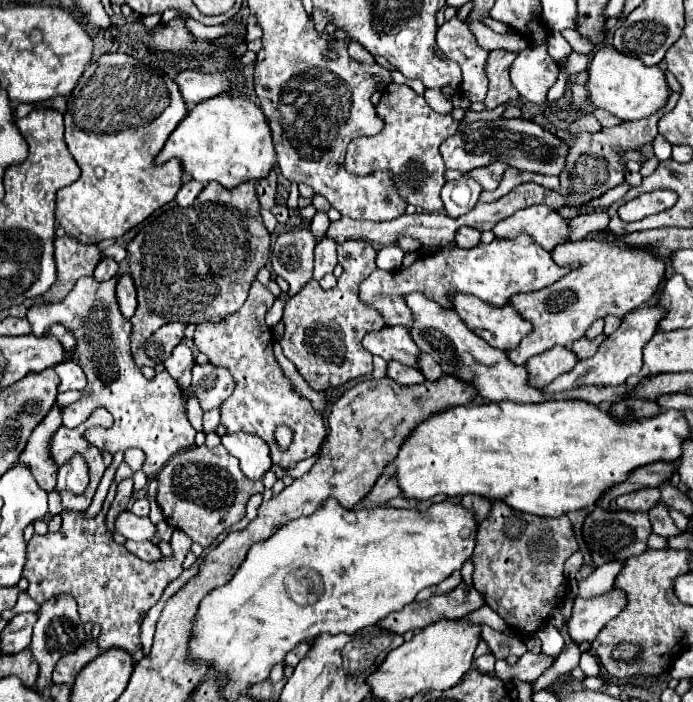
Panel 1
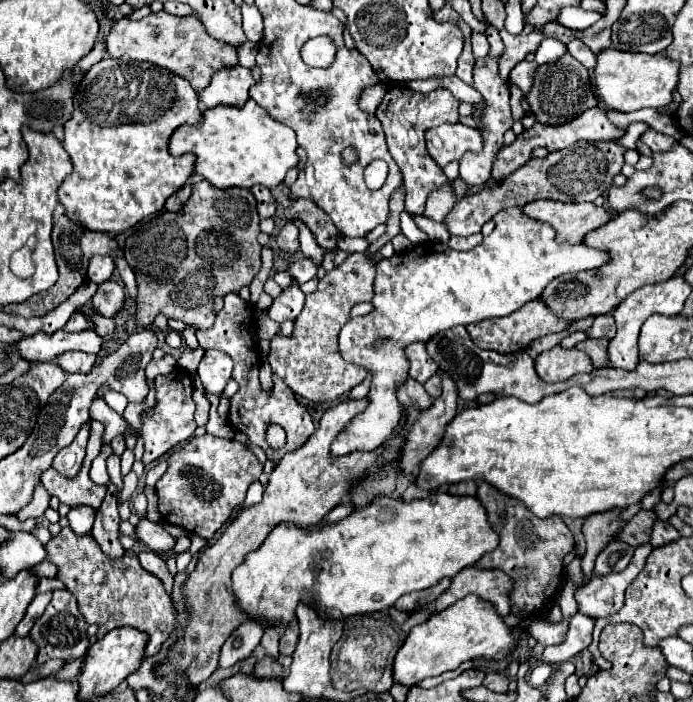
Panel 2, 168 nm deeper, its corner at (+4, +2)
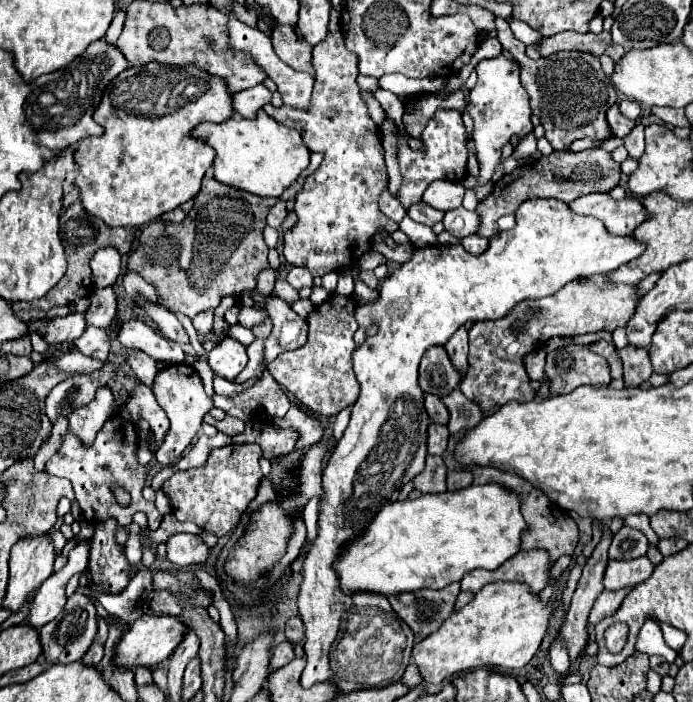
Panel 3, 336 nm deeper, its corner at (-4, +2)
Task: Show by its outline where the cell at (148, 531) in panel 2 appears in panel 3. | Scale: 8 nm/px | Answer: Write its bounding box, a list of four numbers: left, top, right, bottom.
[166,534,210,566]

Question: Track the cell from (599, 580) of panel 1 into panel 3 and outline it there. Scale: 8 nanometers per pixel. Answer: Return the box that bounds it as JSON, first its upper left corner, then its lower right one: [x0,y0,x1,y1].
[610,526,648,560]

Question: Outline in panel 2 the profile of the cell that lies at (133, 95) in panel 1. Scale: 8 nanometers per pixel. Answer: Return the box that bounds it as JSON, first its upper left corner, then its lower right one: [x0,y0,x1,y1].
[58,58,202,234]

